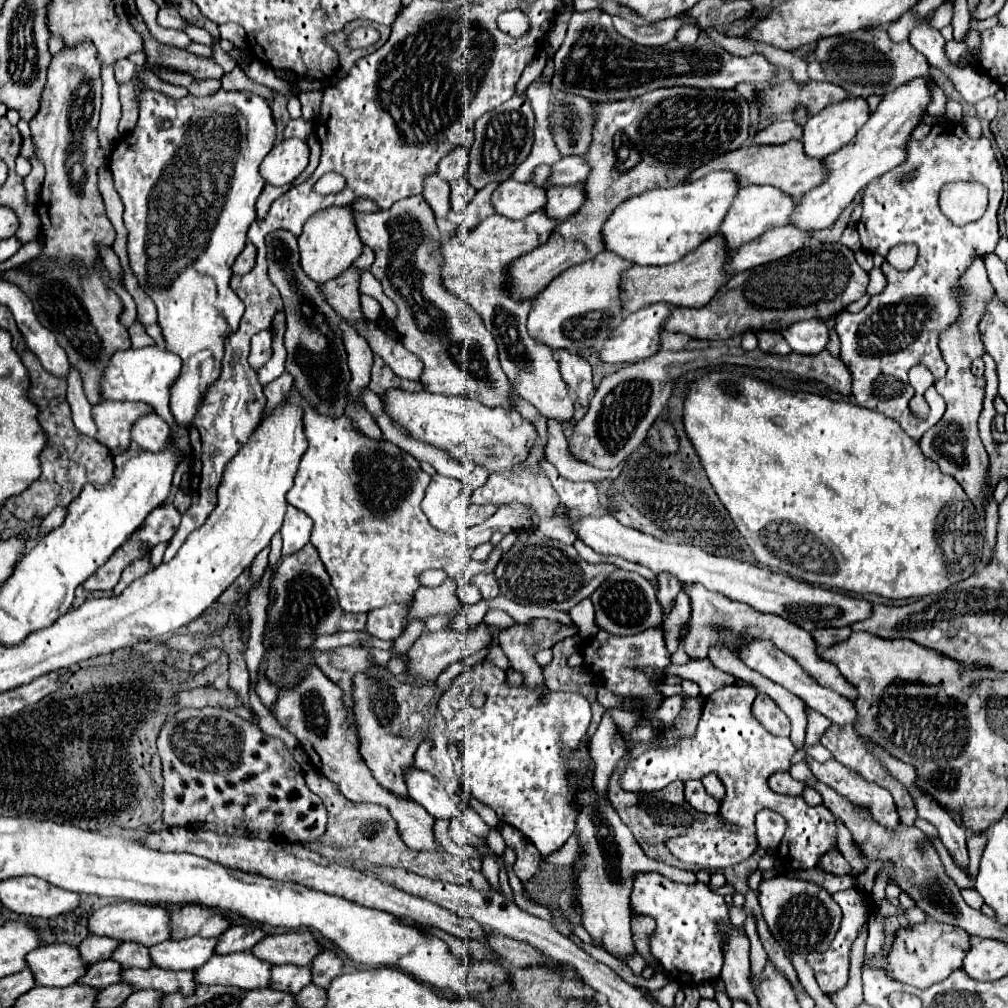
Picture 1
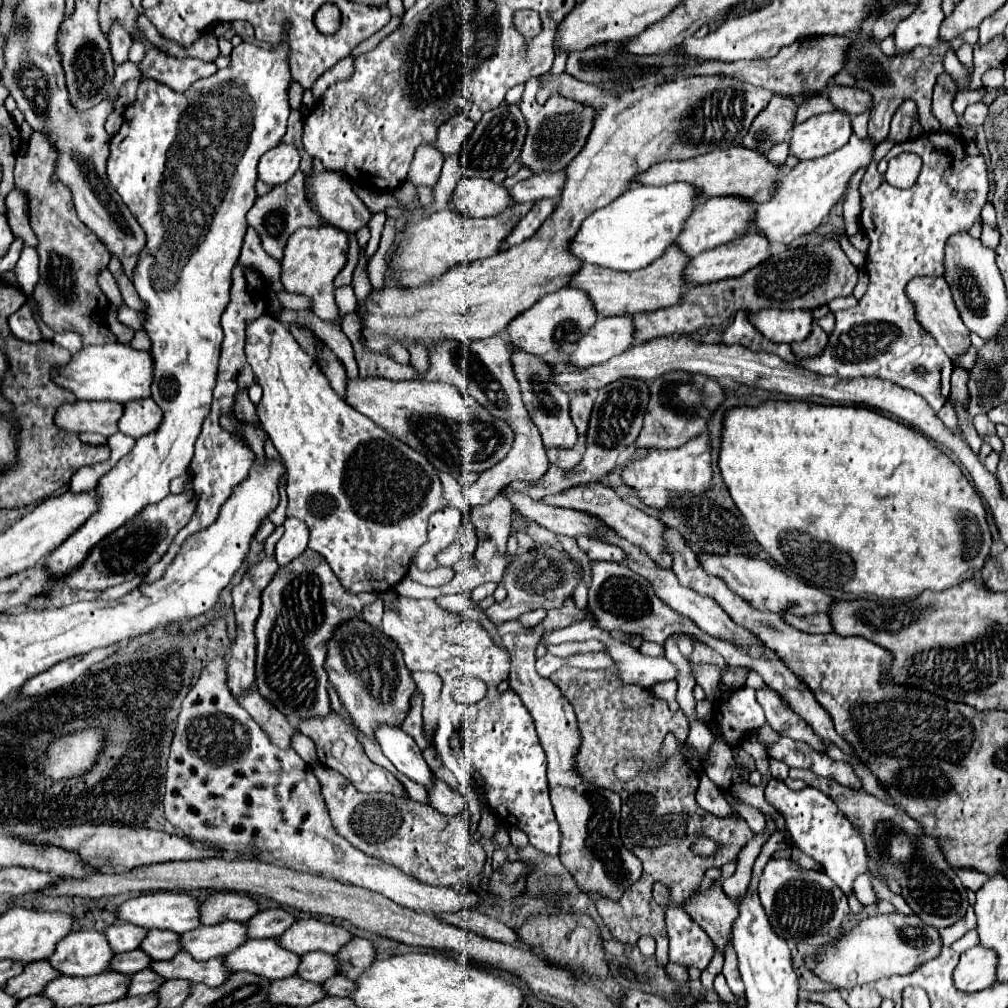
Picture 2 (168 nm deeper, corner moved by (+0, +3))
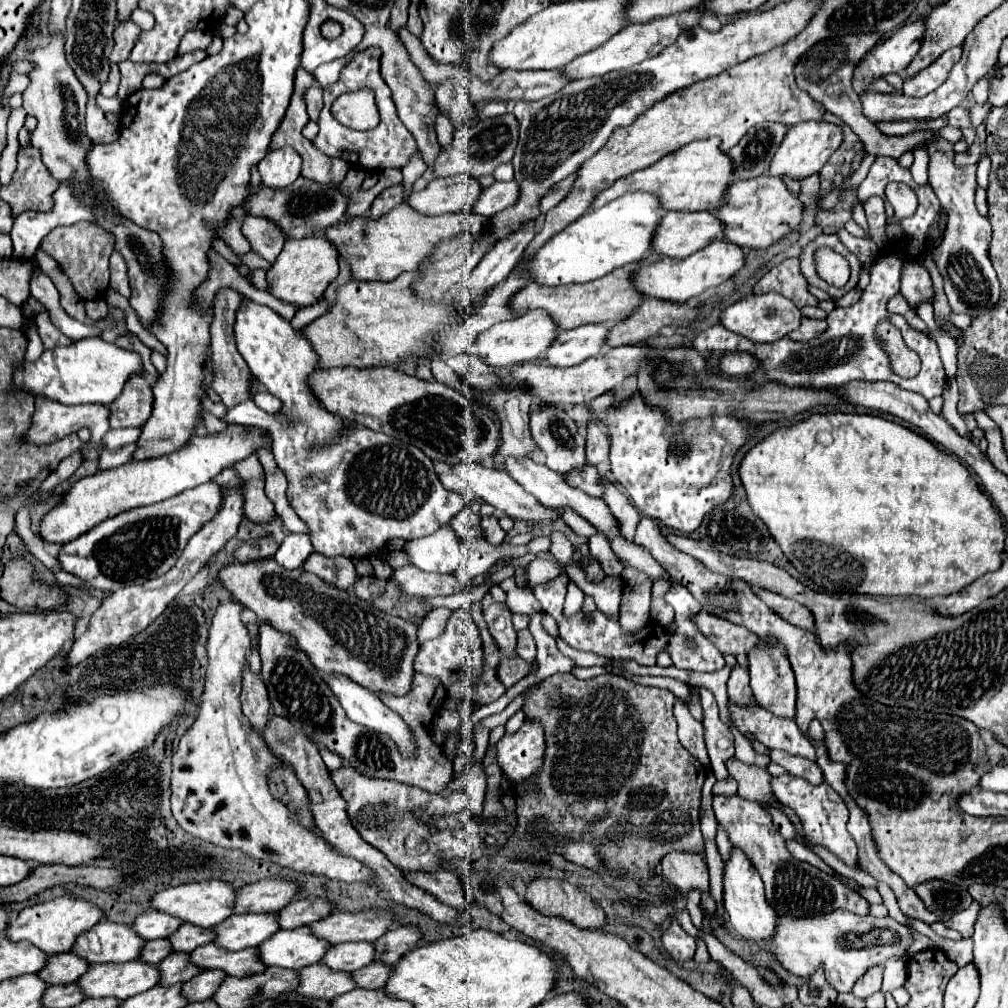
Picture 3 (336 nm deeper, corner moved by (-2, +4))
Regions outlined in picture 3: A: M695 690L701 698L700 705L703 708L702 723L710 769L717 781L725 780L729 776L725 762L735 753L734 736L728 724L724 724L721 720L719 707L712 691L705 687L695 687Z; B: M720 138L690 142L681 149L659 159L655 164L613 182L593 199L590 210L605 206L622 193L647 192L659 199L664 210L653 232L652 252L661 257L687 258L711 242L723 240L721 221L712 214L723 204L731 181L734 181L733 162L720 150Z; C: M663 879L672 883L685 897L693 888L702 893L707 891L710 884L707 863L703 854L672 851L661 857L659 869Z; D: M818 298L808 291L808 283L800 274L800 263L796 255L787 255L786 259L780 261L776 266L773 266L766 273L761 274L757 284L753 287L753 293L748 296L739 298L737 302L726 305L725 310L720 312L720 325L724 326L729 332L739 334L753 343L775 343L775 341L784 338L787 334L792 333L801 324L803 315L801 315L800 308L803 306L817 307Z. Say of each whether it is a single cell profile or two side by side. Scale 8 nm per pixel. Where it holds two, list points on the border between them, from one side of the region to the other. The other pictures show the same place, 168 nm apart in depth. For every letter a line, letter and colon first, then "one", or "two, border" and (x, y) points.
A: one
B: two, border (664, 211), (688, 211), (711, 211)
C: one
D: two, border (753, 293), (760, 294), (768, 291), (777, 291), (799, 309)

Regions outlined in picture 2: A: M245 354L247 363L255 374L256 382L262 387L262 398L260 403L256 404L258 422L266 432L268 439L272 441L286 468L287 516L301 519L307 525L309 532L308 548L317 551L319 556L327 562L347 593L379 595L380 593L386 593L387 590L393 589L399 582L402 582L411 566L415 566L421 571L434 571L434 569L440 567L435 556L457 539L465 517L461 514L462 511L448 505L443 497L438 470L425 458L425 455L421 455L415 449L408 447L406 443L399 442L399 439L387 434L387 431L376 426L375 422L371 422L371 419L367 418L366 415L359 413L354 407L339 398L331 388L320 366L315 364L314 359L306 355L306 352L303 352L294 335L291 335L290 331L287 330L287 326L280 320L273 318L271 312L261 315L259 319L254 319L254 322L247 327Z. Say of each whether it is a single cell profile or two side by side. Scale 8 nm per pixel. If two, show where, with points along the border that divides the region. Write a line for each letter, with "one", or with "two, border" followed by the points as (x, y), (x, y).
A: two, border (448, 505), (435, 510), (427, 519), (427, 539), (414, 555), (412, 565)

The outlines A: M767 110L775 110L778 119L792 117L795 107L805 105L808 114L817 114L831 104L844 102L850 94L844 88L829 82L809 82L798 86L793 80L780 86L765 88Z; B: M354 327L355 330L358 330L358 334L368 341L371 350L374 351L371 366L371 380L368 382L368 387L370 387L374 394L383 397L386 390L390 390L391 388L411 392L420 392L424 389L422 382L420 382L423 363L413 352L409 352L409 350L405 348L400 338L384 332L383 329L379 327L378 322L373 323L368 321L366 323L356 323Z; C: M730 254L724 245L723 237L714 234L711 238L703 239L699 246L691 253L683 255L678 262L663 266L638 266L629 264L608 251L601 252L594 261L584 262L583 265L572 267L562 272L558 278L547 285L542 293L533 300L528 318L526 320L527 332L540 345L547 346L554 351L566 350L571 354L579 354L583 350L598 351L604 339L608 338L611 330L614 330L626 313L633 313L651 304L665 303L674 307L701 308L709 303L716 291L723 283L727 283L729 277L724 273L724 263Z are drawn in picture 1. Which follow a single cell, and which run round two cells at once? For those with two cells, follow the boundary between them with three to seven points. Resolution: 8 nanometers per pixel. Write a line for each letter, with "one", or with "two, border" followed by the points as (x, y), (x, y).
A: one
B: two, border (374, 354), (376, 353), (397, 375), (408, 379), (419, 379)
C: two, border (629, 264), (620, 273), (618, 282), (618, 300), (620, 306), (626, 312)

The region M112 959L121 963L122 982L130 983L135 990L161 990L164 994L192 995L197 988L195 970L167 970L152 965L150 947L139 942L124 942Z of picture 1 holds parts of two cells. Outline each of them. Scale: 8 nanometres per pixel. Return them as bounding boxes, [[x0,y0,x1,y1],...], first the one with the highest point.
[[112,941,152,969],[122,965,197,995]]

